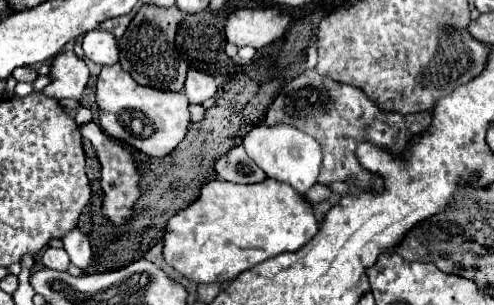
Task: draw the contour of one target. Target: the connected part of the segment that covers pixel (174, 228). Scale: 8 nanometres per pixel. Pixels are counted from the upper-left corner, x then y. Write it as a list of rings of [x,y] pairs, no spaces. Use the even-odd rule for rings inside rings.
[[[272,178],[258,184],[212,180],[202,186],[196,202],[166,222],[164,258],[188,280],[224,284],[268,258],[300,250],[316,232],[312,204],[292,186]]]

